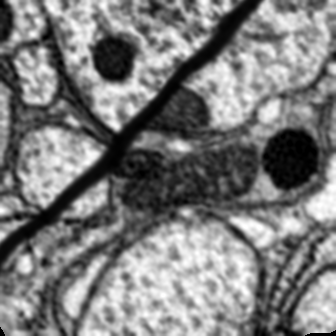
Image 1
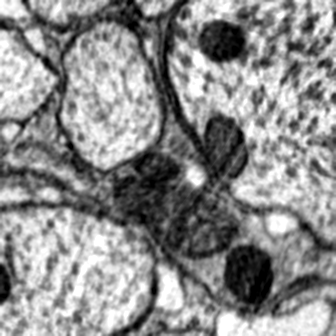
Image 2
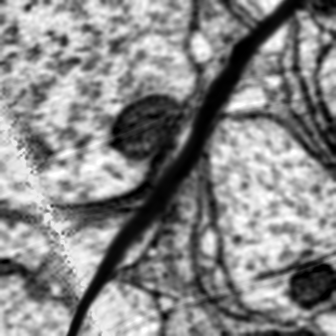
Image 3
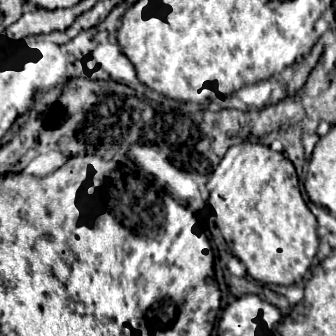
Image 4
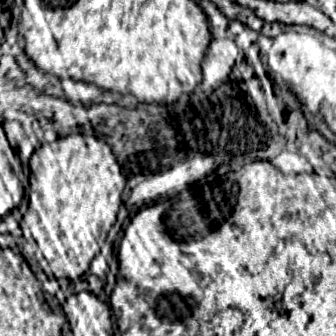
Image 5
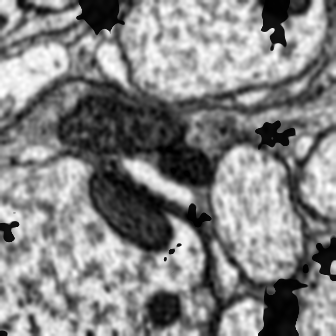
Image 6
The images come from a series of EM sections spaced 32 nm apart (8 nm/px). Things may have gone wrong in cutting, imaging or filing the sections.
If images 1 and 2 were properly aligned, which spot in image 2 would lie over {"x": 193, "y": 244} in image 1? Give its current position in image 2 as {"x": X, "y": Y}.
{"x": 116, "y": 256}

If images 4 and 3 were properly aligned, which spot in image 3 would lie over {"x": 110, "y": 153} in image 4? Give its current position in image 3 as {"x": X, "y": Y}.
{"x": 193, "y": 104}

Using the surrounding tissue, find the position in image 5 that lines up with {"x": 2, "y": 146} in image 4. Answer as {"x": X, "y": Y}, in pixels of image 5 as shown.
{"x": 332, "y": 142}

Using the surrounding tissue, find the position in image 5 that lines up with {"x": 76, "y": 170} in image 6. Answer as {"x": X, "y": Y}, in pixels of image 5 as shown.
{"x": 254, "y": 177}

